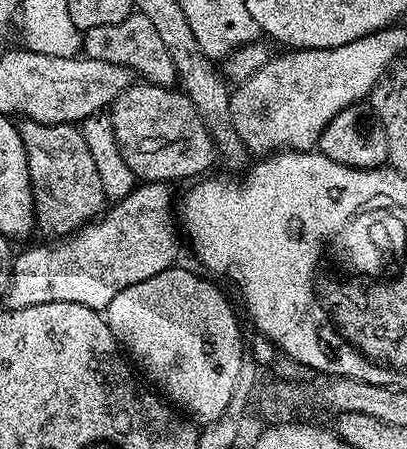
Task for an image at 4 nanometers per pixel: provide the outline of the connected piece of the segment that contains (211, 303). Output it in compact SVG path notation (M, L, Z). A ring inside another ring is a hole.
M177 269L164 270L159 272L159 276L151 276L151 280L143 280L143 284L131 284L131 288L123 288L123 292L111 300L103 317L122 351L127 352L132 365L138 371L141 369L178 411L186 415L194 414L201 424L208 424L225 415L232 396L229 392L229 374L209 374L209 362L217 362L217 370L221 370L221 366L229 366L233 358L242 358L243 330L241 326L233 330L233 322L239 318L238 311L233 310L224 292L215 283L208 282L213 280L200 278L189 270ZM201 366L205 366L205 374L209 374L209 378L201 378Z

